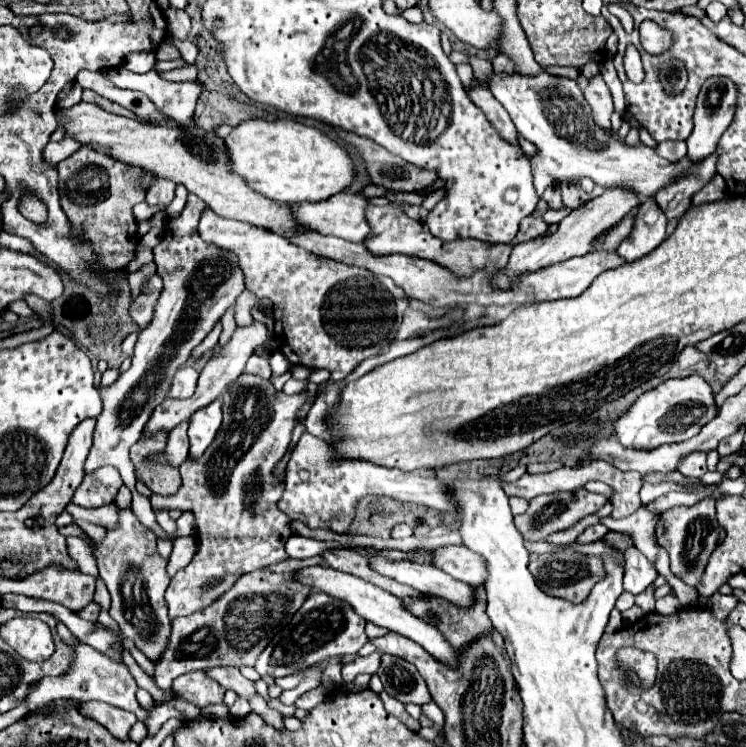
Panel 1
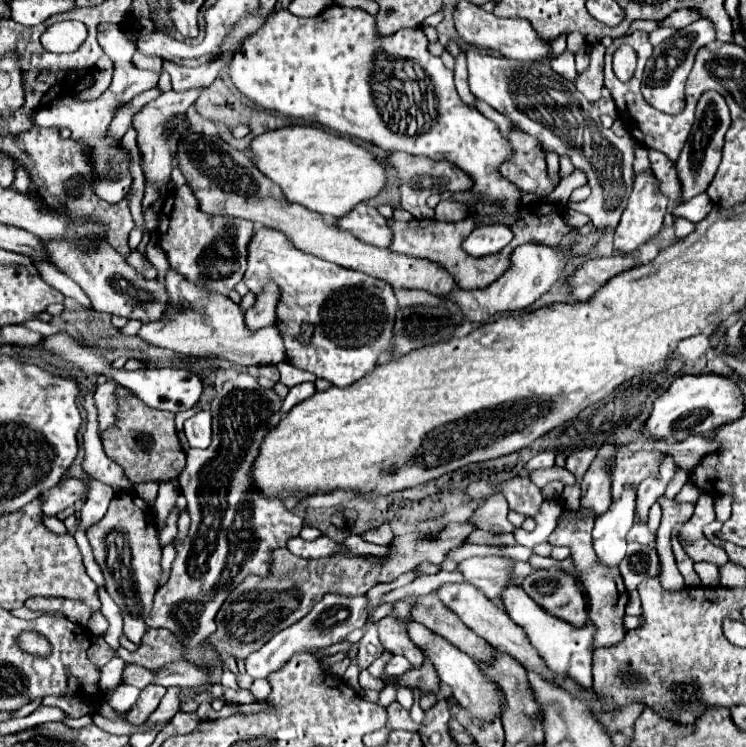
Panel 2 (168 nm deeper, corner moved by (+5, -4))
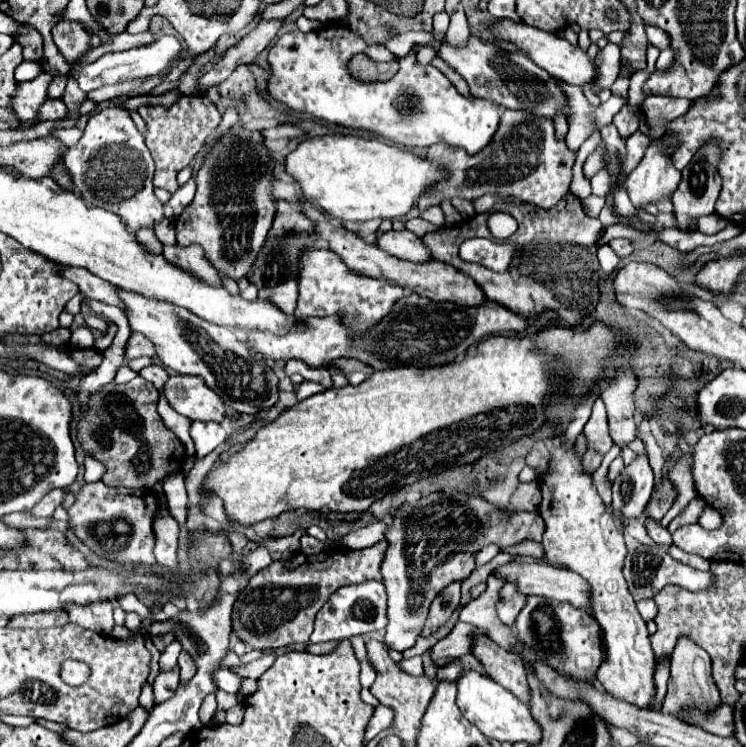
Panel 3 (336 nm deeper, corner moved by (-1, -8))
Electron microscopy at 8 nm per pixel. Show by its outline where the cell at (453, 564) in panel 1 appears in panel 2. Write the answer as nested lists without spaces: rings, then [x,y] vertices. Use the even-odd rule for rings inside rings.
[[[499,556],[467,558],[457,564],[457,570],[463,574],[465,582],[477,586],[491,600],[497,598],[501,594],[501,588],[505,588],[505,584],[509,582],[507,568],[513,568],[513,576],[517,576],[517,582],[521,582],[535,570],[529,562],[505,560]]]

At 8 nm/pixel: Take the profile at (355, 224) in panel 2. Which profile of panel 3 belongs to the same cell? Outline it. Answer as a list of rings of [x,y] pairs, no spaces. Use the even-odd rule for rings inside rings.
[[[389,230],[377,238],[377,244],[381,250],[385,250],[387,254],[401,258],[401,260],[409,260],[409,262],[417,262],[417,264],[433,260],[431,250],[425,246],[425,242],[409,230],[401,230],[401,232]]]

